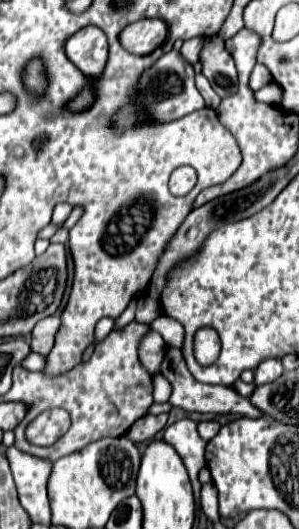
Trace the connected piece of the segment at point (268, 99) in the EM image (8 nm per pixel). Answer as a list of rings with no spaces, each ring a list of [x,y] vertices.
[[[271,83],[271,85],[265,85],[263,89],[256,91],[254,95],[255,101],[271,105],[271,103],[279,103],[279,101],[281,101],[281,97],[283,97],[283,91],[279,89],[279,85]]]

